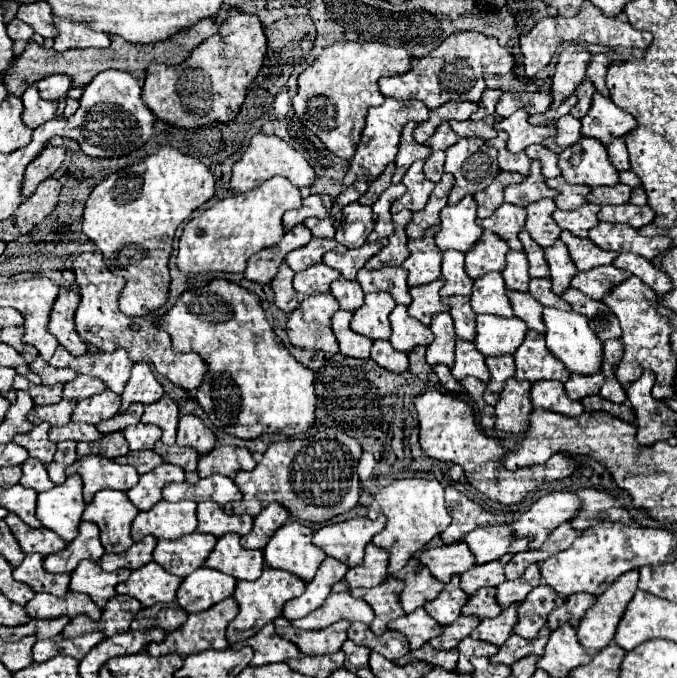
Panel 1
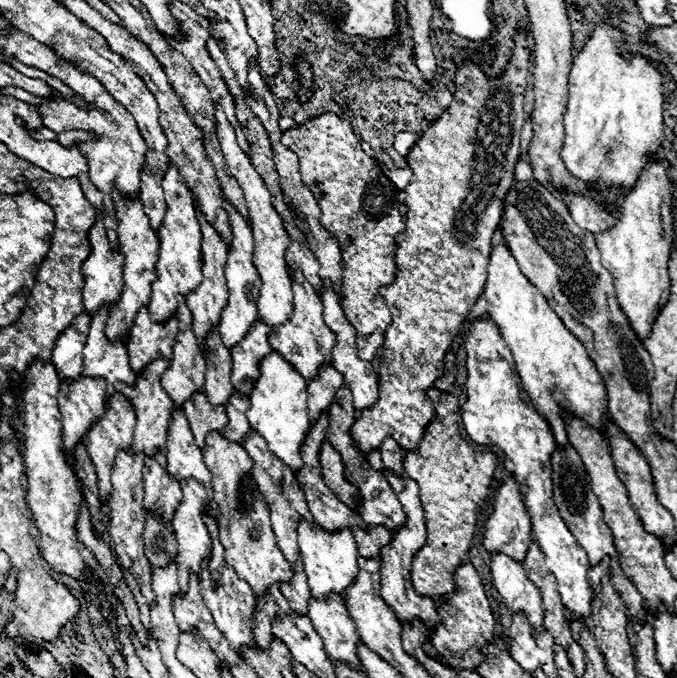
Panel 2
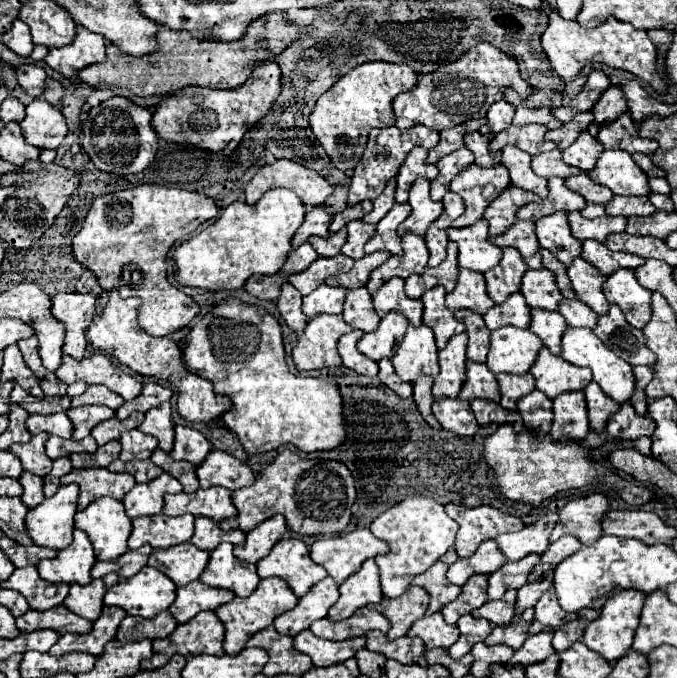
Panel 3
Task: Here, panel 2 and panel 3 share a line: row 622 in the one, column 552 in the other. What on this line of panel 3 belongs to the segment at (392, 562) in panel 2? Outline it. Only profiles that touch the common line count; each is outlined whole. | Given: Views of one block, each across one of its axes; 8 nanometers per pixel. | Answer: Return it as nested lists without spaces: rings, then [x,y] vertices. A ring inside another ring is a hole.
[[[566,392],[554,400],[554,422],[550,436],[560,440],[562,436],[584,440],[588,434],[588,408],[584,392]]]

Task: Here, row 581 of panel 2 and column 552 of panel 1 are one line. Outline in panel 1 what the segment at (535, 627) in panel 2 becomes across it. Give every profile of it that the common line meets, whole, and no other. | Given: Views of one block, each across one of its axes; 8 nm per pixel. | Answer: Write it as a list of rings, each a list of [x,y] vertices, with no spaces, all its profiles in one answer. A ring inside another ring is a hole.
[[[550,492],[538,498],[532,508],[520,516],[520,520],[512,522],[512,534],[516,538],[532,538],[530,550],[536,550],[548,538],[548,532],[552,532],[552,528],[572,520],[578,510],[580,500],[574,492]]]

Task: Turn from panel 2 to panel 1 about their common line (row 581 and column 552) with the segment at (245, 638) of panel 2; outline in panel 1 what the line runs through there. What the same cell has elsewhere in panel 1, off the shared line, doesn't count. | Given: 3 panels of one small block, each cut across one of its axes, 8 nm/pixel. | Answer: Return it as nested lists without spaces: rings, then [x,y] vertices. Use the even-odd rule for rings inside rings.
[[[542,198],[538,202],[532,202],[526,206],[528,218],[526,218],[526,230],[530,232],[530,236],[542,246],[550,246],[554,244],[554,240],[558,240],[560,236],[560,228],[558,224],[552,220],[552,212],[556,210],[554,200],[550,198]]]

